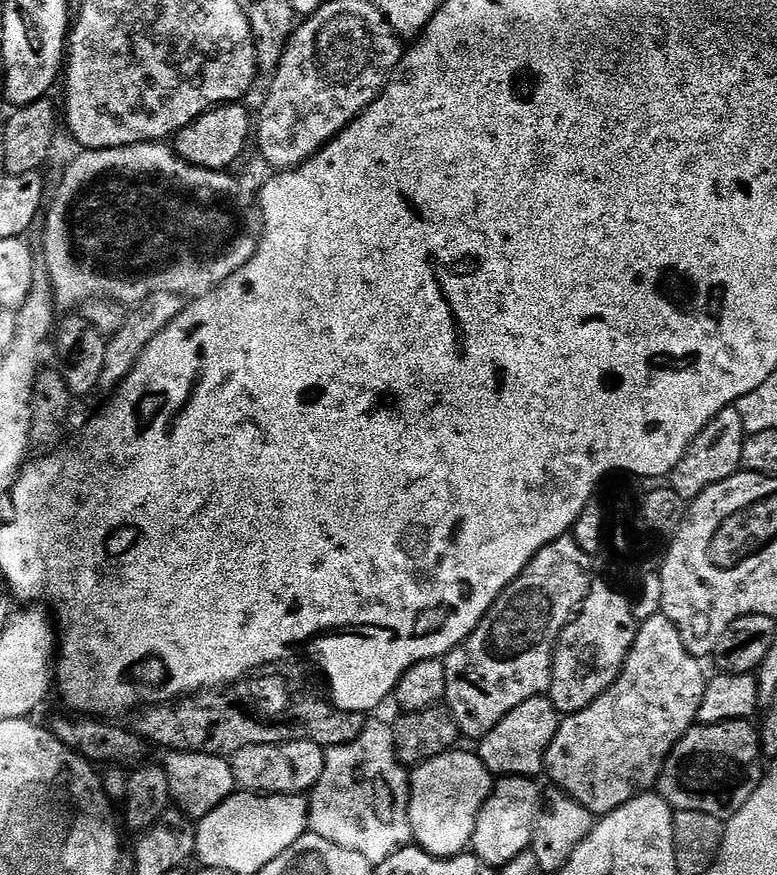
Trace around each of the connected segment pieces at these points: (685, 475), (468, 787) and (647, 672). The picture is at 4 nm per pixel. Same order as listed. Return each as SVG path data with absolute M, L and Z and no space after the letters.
M733 406L724 408L701 432L696 435L688 452L678 462L678 466L670 473L670 487L678 496L687 502L696 500L702 491L730 478L741 471L740 459L744 445L745 430L742 417Z
M450 751L419 765L410 776L412 835L415 843L431 856L458 856L471 845L476 820L494 787L493 777L479 755L460 751Z
M657 614L643 621L639 625L636 641L626 658L624 669L614 682L614 686L610 686L610 690L606 690L606 694L602 694L602 698L598 698L590 706L586 706L586 710L576 712L573 716L564 716L561 719L558 734L554 738L554 742L550 742L550 750L546 754L546 776L552 779L551 783L566 794L570 794L578 802L582 802L582 806L586 806L586 810L590 810L598 818L608 816L614 810L618 810L618 806L630 802L641 792L649 791L659 781L660 772L664 769L664 763L668 760L668 755L672 753L673 746L697 723L699 707L702 706L706 687L704 668L700 664L703 663L698 657L690 654L690 650L686 650L686 642L682 642L682 634L676 629L674 622L670 622L670 618L666 618L663 614Z

